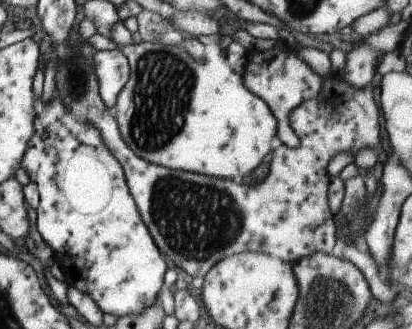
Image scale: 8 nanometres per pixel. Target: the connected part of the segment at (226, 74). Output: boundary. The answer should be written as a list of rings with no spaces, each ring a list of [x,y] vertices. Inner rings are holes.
[[[141,41],[119,49],[127,58],[129,71],[110,116],[115,118],[121,139],[137,157],[172,170],[229,177],[237,183],[261,163],[269,151],[269,141],[276,135],[275,118],[260,97],[251,95],[243,87],[240,74],[225,63],[215,67],[198,63],[181,46]]]

